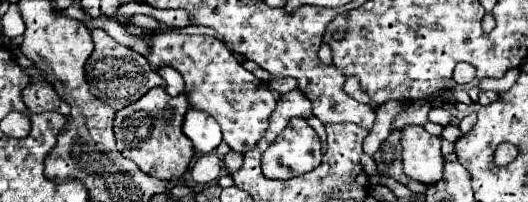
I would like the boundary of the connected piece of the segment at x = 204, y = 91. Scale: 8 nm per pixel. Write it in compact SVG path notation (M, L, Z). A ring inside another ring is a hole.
M152 34L150 44L150 66L158 70L162 64L170 64L184 76L190 106L208 112L220 124L222 138L232 150L244 154L258 144L258 140L268 130L268 118L276 108L276 98L268 84L246 70L224 42L214 36Z

